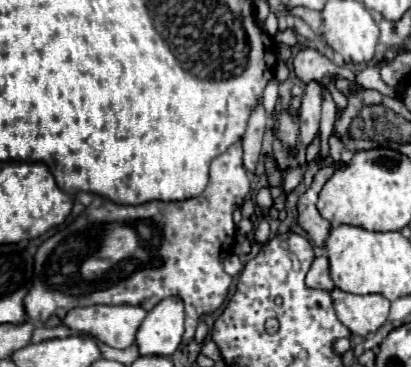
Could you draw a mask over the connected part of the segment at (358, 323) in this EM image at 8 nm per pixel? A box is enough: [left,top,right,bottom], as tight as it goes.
[330,288,390,336]

